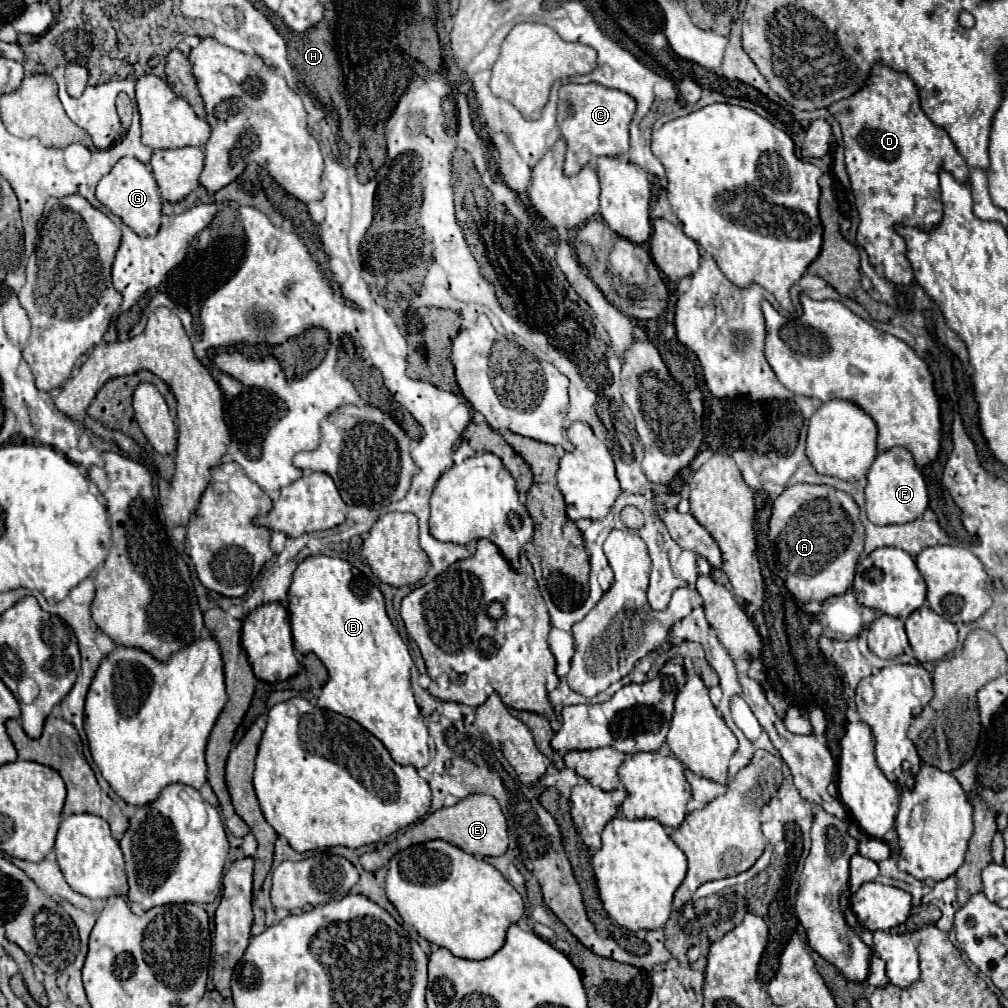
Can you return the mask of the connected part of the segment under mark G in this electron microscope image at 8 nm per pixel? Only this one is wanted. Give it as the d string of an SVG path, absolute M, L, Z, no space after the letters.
M134 157L120 159L116 167L108 175L104 175L96 185L96 199L100 199L100 203L104 203L104 207L108 207L116 217L120 217L124 225L128 225L136 235L150 237L158 233L162 217L160 191L152 171L138 159Z

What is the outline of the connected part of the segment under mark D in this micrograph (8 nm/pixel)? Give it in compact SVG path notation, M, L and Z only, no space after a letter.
M874 63L870 69L868 83L848 99L832 103L828 111L842 127L844 137L844 157L846 171L850 175L852 193L856 197L856 209L860 215L856 241L868 253L870 265L882 273L882 277L894 285L914 283L912 267L906 259L906 243L898 235L896 227L918 227L922 231L930 231L942 221L942 201L940 201L940 169L954 175L956 181L968 183L968 165L964 157L958 153L956 145L948 137L948 133L934 125L918 105L918 89L914 81L904 73L882 63Z

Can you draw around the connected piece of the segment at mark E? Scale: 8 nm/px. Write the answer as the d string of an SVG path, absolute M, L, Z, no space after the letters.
M470 795L452 807L438 809L438 811L426 815L418 823L404 829L402 835L396 835L396 839L386 843L384 847L360 855L360 863L364 869L374 871L374 869L384 867L390 861L390 857L396 855L398 851L402 851L410 845L416 845L416 843L432 841L432 839L444 839L444 841L460 847L462 851L468 851L478 857L498 857L498 855L504 855L508 849L508 825L506 825L506 817L504 817L498 801L492 795Z

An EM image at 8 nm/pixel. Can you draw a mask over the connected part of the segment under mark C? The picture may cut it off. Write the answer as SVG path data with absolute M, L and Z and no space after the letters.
M566 83L560 87L558 99L558 127L566 141L566 163L564 173L576 175L592 157L618 157L628 153L628 125L634 117L636 101L616 89L600 87L598 83L576 85Z

